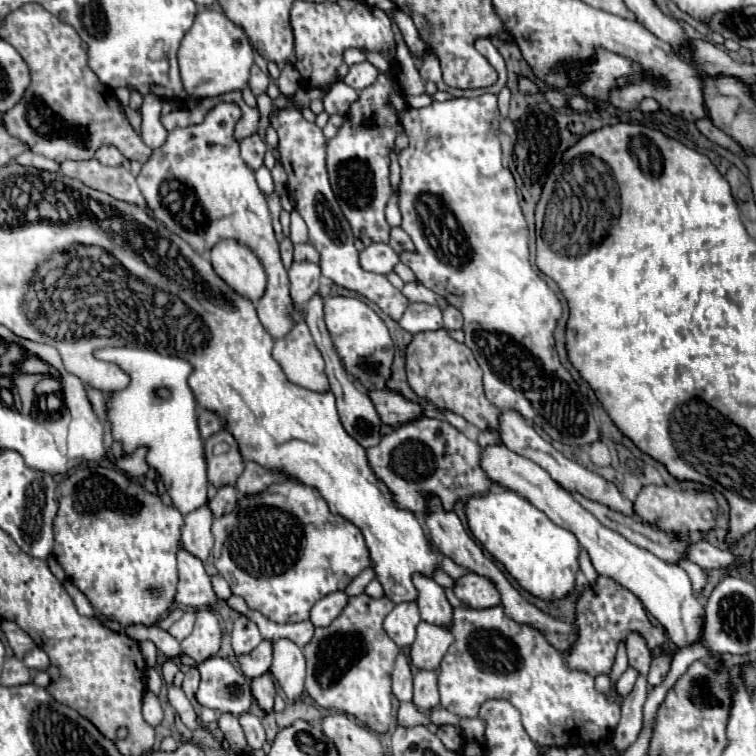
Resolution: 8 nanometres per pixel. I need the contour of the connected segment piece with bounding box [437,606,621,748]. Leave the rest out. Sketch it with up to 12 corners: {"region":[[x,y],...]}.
{"region":[[503,606],[453,610],[441,706],[509,700],[535,744],[611,738],[621,708]]}

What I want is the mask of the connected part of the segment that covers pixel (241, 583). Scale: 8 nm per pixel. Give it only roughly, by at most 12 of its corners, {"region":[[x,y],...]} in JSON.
{"region":[[315,488],[213,522],[215,568],[279,624],[371,566]]}

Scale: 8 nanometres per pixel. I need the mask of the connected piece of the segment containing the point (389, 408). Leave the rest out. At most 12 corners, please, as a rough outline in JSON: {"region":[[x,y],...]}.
{"region":[[373,392],[383,424],[405,424],[421,406],[395,392]]}

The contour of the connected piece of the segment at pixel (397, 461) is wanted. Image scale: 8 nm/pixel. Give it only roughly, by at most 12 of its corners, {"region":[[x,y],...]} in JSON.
{"region":[[421,418],[367,450],[397,506],[445,510],[493,486],[481,446]]}

